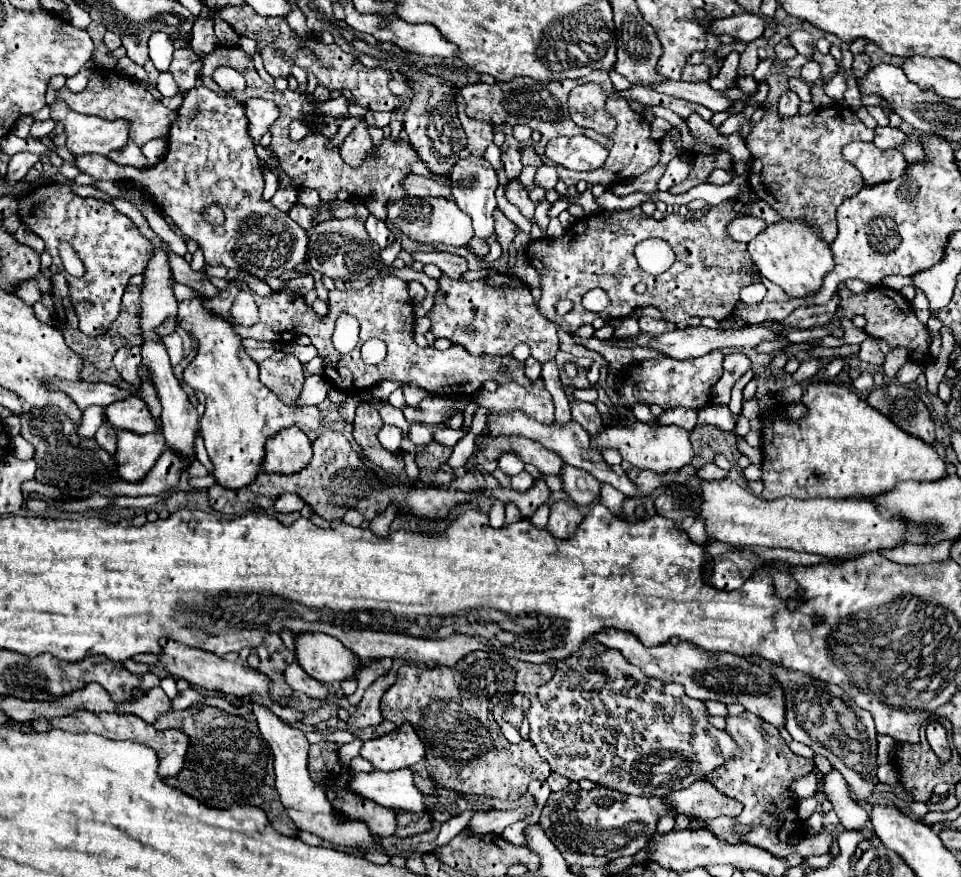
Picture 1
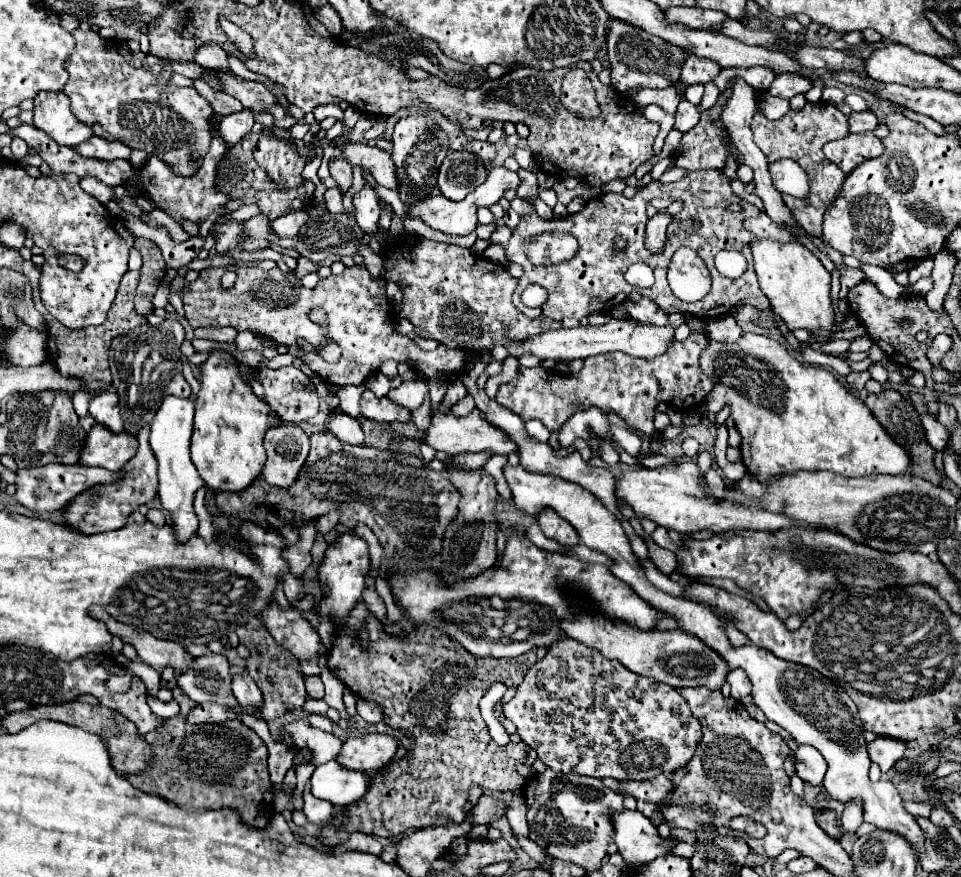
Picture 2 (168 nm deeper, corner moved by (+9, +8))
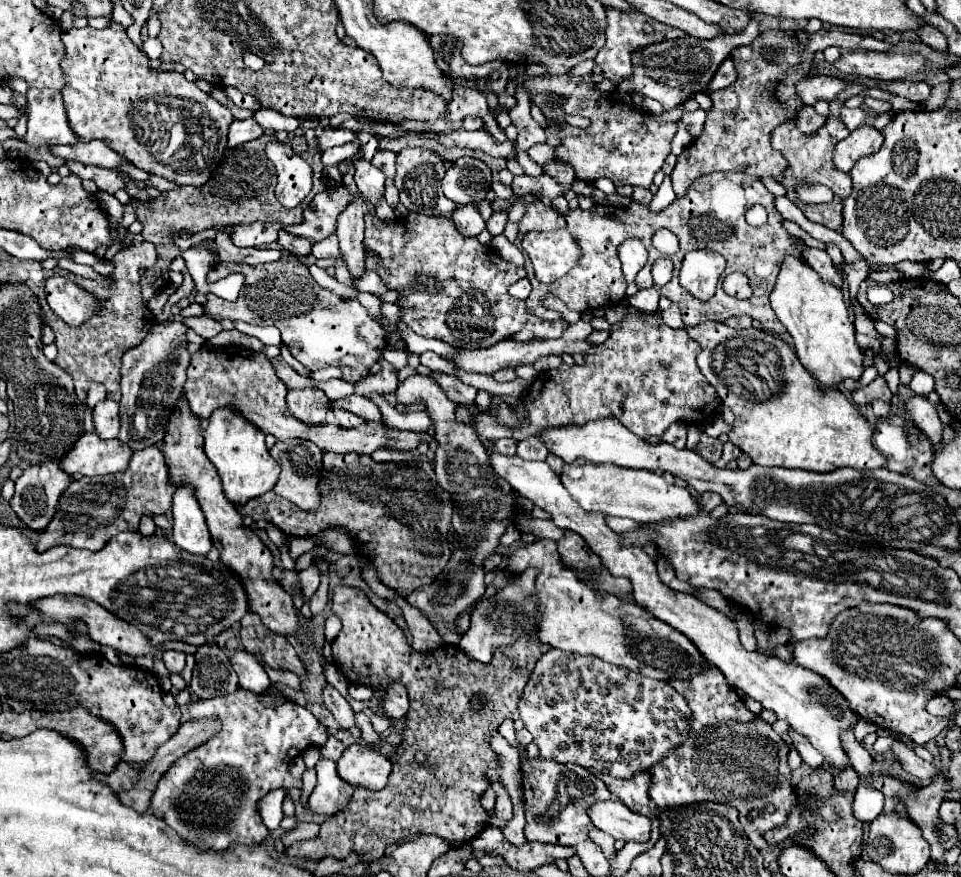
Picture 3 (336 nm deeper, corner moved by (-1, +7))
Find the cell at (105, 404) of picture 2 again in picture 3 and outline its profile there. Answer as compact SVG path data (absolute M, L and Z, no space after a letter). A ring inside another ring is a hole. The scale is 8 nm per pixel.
M106 399L98 403L92 411L94 431L102 439L114 439L120 431L120 417L118 417L118 403L112 399Z

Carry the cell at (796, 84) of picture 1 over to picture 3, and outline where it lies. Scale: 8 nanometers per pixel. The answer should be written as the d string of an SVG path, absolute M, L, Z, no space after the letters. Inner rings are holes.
M804 107L802 113L798 115L796 127L798 127L804 135L812 135L812 133L816 133L824 123L826 123L826 119L824 119L822 115L818 115L812 107Z

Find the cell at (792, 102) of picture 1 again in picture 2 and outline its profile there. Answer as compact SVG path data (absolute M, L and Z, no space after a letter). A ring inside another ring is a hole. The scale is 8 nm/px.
M782 74L778 76L770 88L768 88L768 94L774 96L774 98L792 98L796 94L806 94L808 90L812 88L812 82L806 80L804 76L798 76L798 74Z

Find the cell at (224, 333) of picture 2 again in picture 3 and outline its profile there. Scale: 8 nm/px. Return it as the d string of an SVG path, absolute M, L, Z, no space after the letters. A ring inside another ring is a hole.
M202 315L202 317L184 317L182 319L182 323L188 327L188 329L192 329L194 333L198 333L202 339L212 339L214 335L218 335L220 331L222 331L222 325L216 321L216 319L212 319L212 317L208 317L208 315Z

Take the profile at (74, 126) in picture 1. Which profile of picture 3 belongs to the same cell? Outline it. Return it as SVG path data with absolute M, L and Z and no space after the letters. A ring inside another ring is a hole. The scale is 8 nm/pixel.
M32 87L26 93L26 101L28 133L23 137L24 142L39 148L42 145L72 145L78 141L66 123L60 91Z

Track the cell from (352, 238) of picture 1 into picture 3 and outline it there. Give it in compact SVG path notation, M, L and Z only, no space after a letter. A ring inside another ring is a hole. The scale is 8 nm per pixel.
M332 233L326 241L314 243L312 255L314 255L316 259L338 259L340 253L338 253L338 241L334 241L334 233Z

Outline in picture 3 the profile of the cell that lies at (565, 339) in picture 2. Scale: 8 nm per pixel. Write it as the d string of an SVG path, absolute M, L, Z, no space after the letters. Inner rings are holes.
M536 339L536 341L528 341L528 343L520 343L520 341L500 341L488 349L476 349L476 351L466 351L466 349L458 349L454 351L452 355L452 363L462 369L462 371L468 371L468 373L486 373L486 375L492 375L494 371L498 369L506 369L506 367L518 367L518 365L526 365L526 363L534 363L538 357L544 357L544 355L562 355L562 353L582 353L586 355L588 351L592 349L592 345L588 341L564 341L564 339L548 339L548 341L542 341L542 339Z

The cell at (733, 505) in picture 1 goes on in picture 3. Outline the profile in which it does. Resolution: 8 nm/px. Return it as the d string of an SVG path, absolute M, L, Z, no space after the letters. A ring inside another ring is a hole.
M572 461L562 467L560 481L582 509L628 517L638 523L654 523L654 521L664 521L674 517L688 517L690 513L698 511L698 505L688 489L666 483L662 475L642 471L642 469L626 469L612 463Z

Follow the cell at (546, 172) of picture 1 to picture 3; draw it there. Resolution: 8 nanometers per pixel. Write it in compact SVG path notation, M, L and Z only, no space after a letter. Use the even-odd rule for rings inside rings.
M462 205L462 207L458 207L450 215L450 219L456 223L458 231L462 235L466 235L466 237L476 237L476 235L480 235L486 229L486 221L480 217L480 213L476 211L474 205L466 205L466 207Z

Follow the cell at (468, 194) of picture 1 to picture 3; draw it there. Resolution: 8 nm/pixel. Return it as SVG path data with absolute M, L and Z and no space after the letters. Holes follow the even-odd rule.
M460 157L448 167L446 177L442 179L442 189L456 205L470 205L488 197L490 183L492 173L486 163L474 157Z

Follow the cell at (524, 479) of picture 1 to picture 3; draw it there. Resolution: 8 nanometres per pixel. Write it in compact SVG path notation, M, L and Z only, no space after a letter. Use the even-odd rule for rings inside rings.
M486 449L488 461L496 475L504 477L512 489L520 495L530 499L536 507L544 509L546 513L552 515L552 521L568 531L574 531L582 535L582 539L588 543L588 547L602 559L602 563L610 569L614 575L624 575L632 581L634 585L634 597L636 603L646 609L652 617L668 623L682 635L686 635L700 651L706 661L716 665L728 683L736 689L742 689L746 695L762 703L764 709L772 709L778 719L788 721L788 725L798 731L800 735L808 737L808 741L826 757L836 769L848 767L848 755L842 749L840 743L840 731L842 729L852 729L854 723L858 721L858 715L850 711L846 705L846 699L826 681L822 681L820 675L810 673L808 669L796 665L796 663L784 663L778 657L766 657L764 653L750 653L740 645L738 639L738 629L736 623L730 621L726 615L720 611L708 607L694 595L678 593L666 587L658 573L654 561L638 547L618 547L620 545L620 535L614 533L602 513L594 511L584 511L568 493L562 489L562 483L558 481L558 475L548 467L544 461L524 461L518 455L502 455L492 449Z

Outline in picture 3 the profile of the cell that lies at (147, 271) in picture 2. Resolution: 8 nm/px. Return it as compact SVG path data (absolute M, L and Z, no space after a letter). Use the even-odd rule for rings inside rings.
M262 135L260 139L254 139L246 145L238 145L234 149L228 149L222 157L222 163L214 169L210 181L202 187L178 187L174 191L162 193L156 199L150 199L146 203L136 203L136 219L142 223L142 237L144 241L150 241L158 249L158 259L154 267L154 293L164 289L168 279L168 267L170 263L180 255L178 245L174 243L174 235L180 235L182 231L188 235L194 235L198 231L210 229L214 225L240 225L240 223L254 223L254 221L268 221L278 225L298 225L302 223L302 211L310 204L316 193L326 189L321 153L312 152L306 148L301 137L296 137L293 144L294 151L306 160L313 170L313 186L302 205L296 209L286 209L280 205L280 201L274 195L276 175L270 171L270 161L266 159L264 147L266 143L274 141L274 135Z

